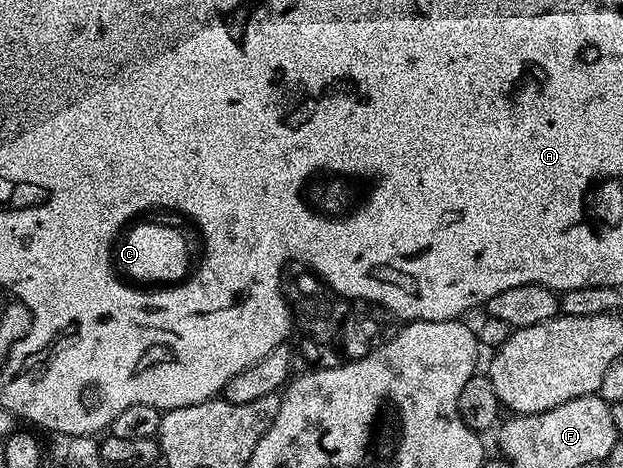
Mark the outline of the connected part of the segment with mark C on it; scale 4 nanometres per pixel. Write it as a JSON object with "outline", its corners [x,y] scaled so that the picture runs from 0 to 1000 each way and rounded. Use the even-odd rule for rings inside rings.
{"outline":[[[265,432],[213,449],[175,509],[175,585],[181,585],[188,611],[213,620],[213,628],[297,620],[297,603],[316,603],[316,577],[329,577],[329,560],[335,560],[335,500],[329,500],[329,483],[310,466],[281,464]]]}

